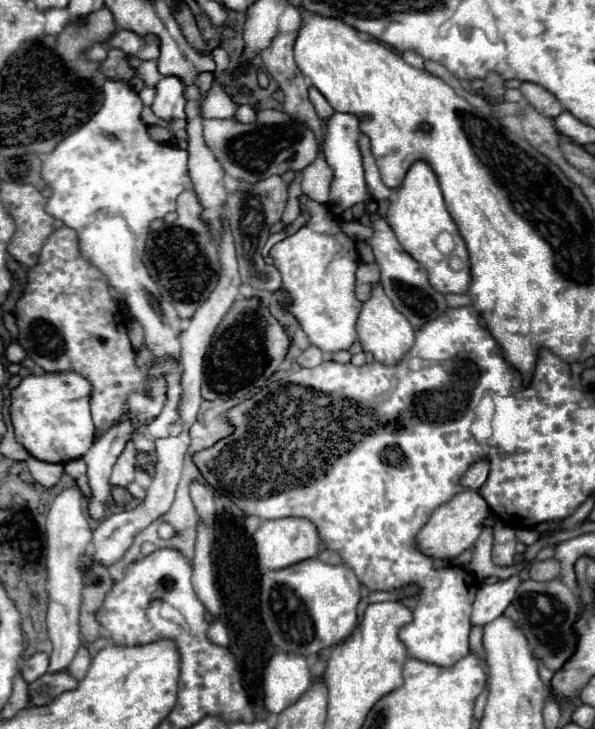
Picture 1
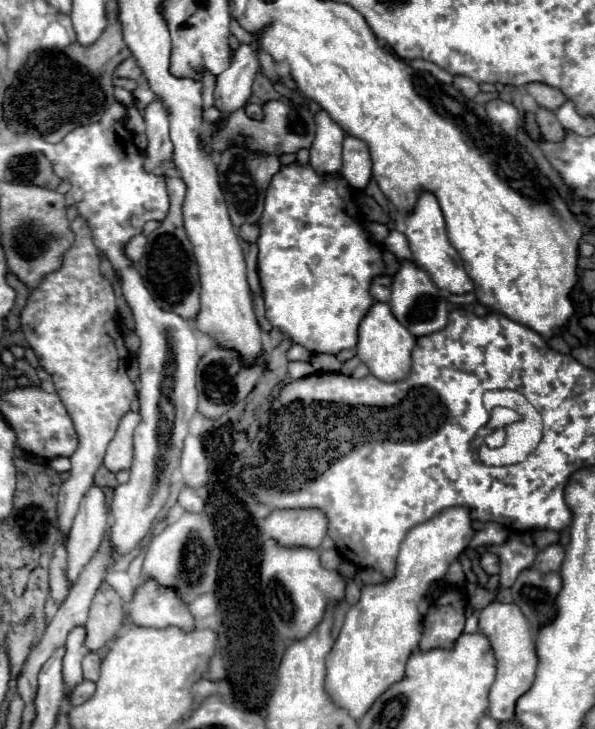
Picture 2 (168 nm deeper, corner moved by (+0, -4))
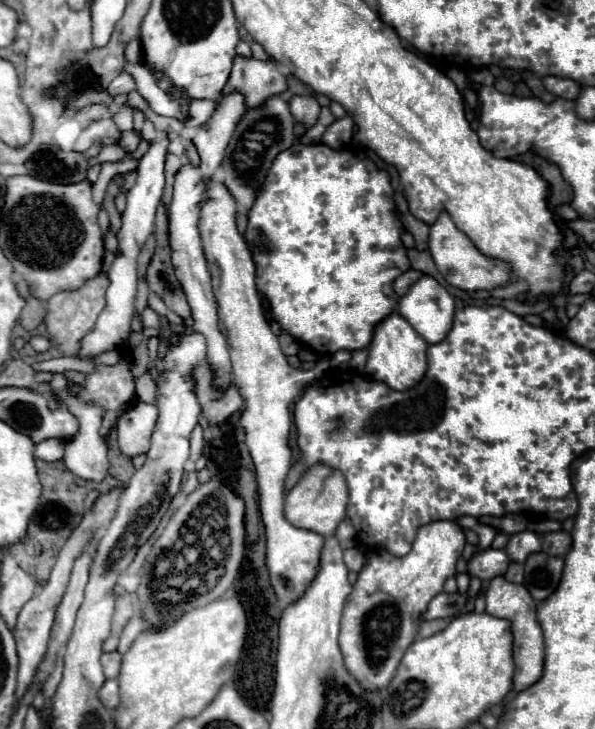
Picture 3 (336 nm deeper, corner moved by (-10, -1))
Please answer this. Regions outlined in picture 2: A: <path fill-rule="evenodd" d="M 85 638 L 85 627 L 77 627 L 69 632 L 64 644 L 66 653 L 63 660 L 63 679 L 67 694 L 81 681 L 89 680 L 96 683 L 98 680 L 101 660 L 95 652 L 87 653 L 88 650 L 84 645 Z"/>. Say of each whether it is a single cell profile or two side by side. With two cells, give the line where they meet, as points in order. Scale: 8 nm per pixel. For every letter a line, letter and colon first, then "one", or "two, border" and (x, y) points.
A: two, border (86, 652), (81, 660), (81, 674), (84, 679)

